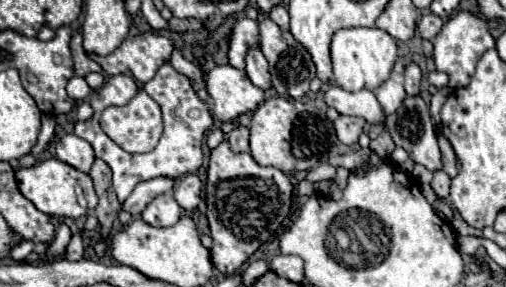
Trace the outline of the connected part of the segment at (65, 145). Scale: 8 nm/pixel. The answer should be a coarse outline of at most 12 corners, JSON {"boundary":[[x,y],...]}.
{"boundary":[[69,133],[57,141],[57,159],[89,173],[95,155]]}

